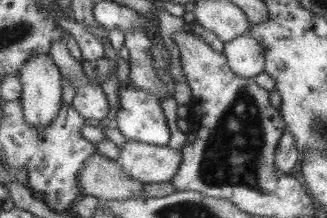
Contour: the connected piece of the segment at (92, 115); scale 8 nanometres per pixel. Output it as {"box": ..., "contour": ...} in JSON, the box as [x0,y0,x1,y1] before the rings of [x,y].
{"box":[74,81,108,121],"contour":[[[84,81],[74,97],[74,109],[81,117],[103,121],[108,115],[108,99],[101,85]]]}

